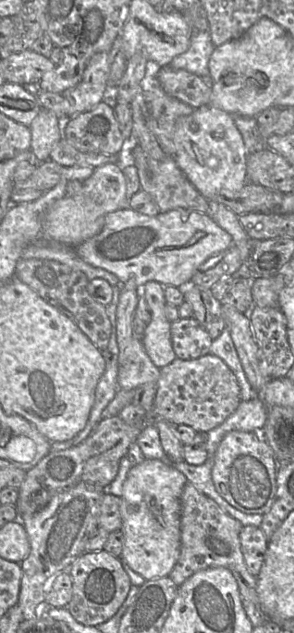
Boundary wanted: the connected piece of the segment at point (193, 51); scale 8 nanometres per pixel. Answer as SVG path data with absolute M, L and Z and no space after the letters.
M209 30L192 31L188 50L173 58L169 65L200 77L208 76L208 61L214 48Z

